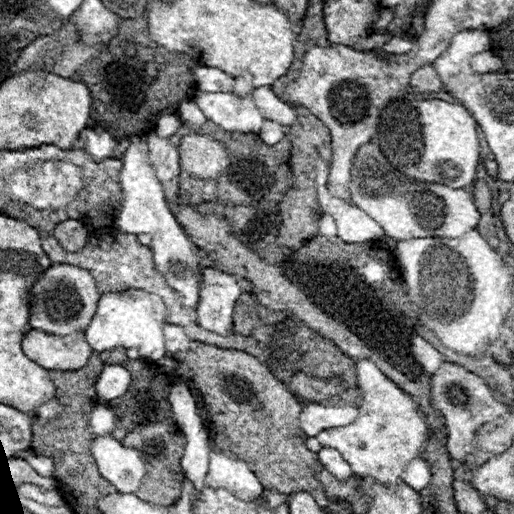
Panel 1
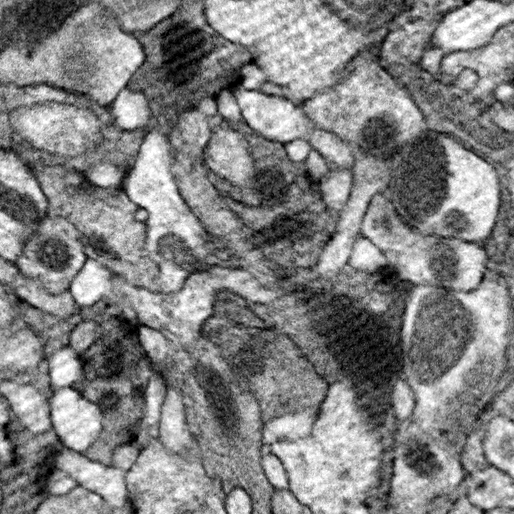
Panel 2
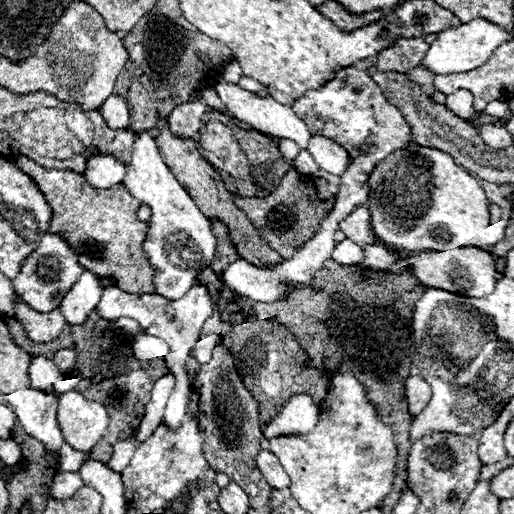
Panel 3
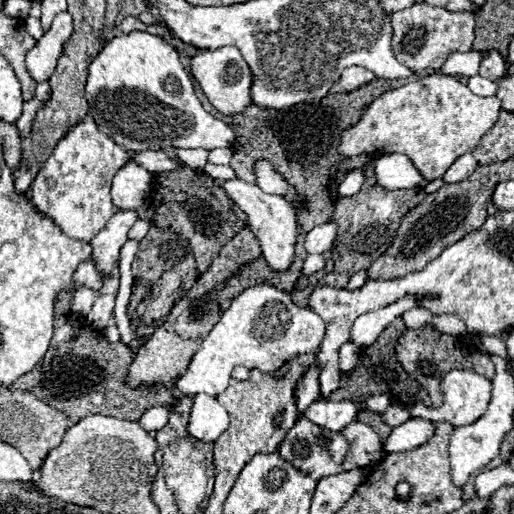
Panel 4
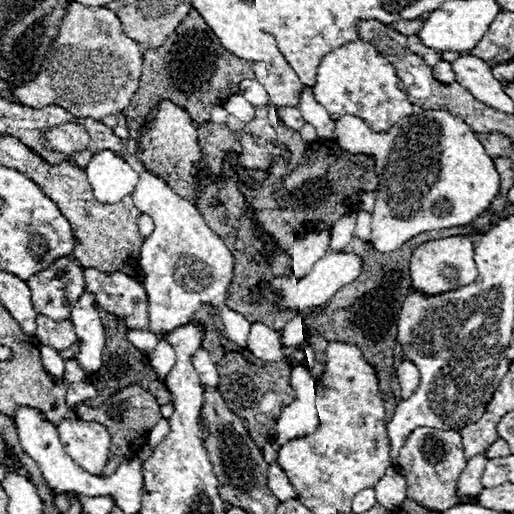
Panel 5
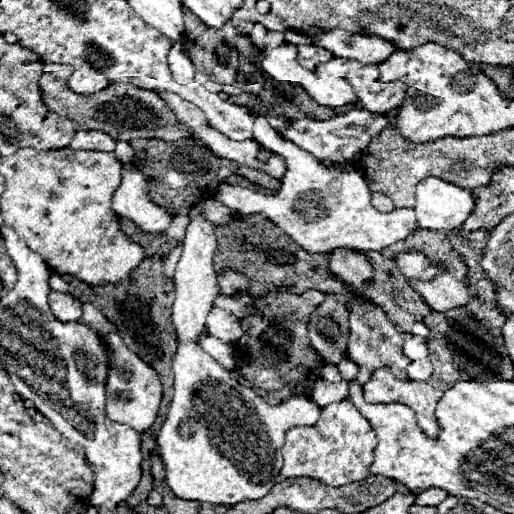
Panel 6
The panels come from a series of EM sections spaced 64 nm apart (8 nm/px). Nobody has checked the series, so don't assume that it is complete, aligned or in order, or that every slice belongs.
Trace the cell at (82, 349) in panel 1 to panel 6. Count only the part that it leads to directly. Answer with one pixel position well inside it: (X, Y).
(309, 56)

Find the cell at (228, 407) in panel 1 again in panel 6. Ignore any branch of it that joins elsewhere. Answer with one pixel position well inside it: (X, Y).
(125, 113)

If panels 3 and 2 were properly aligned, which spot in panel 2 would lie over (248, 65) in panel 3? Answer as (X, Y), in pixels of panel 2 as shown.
(266, 68)

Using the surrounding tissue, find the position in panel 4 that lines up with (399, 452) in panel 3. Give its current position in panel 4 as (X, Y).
(412, 80)

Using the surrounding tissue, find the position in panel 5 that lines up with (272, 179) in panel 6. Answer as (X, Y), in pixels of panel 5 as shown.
(198, 320)

